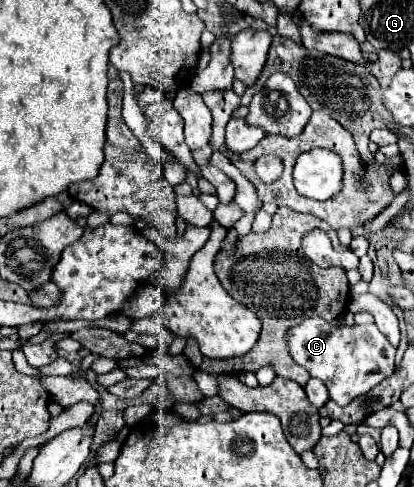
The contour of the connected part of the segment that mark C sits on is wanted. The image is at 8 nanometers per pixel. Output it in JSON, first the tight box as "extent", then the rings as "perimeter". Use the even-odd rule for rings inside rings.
{"extent":[288,318,396,406],"perimeter":[[[310,318],[308,322],[294,326],[288,336],[294,362],[304,366],[312,378],[322,380],[328,386],[330,398],[340,406],[346,406],[356,396],[366,394],[394,372],[396,348],[374,324],[332,326],[320,318]]]}

